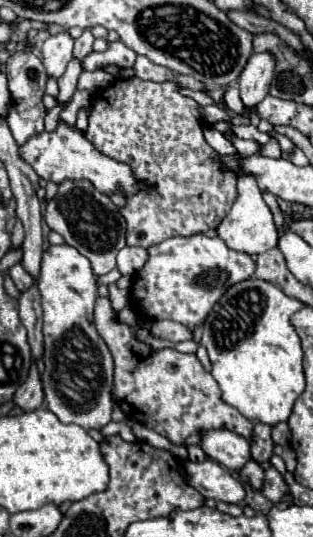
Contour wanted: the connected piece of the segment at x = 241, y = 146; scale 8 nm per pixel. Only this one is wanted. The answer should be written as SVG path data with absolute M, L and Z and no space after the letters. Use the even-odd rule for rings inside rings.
M230 139L232 143L234 143L234 147L242 153L242 155L256 155L260 149L262 149L262 145L260 143L256 143L256 141L252 141L252 139Z

